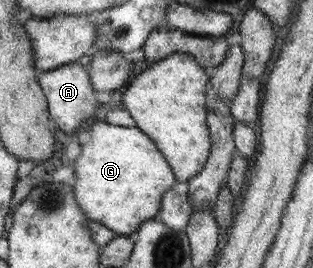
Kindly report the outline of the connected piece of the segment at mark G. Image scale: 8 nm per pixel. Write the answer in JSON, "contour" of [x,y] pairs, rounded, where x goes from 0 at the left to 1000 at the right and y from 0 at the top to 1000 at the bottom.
{"contour":[[[304,459],[291,526],[240,601],[240,735],[272,802],[358,854],[374,881],[428,884],[444,843],[508,795],[527,720],[562,687],[546,619],[495,534],[431,474]]]}

